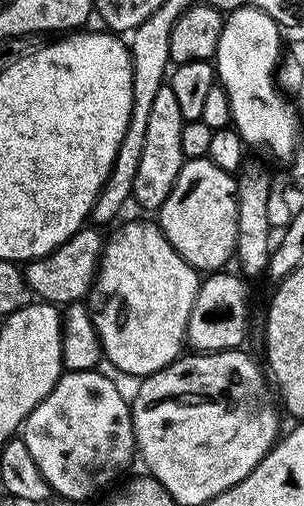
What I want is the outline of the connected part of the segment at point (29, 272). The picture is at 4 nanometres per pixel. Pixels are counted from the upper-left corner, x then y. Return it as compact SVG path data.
M84 226L57 250L36 260L26 261L23 277L31 287L32 297L38 298L42 303L56 306L80 303L94 286L95 275L99 273L99 262L103 257L105 236L98 231L102 232L98 227Z

